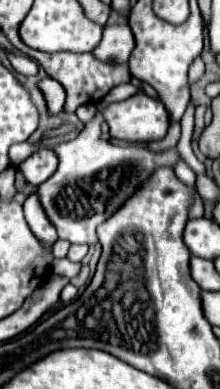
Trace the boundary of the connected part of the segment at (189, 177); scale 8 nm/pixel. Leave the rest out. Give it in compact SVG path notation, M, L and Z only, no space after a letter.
M183 158L175 164L175 174L177 174L177 178L179 178L179 180L183 180L185 184L189 184L189 186L193 186L193 188L195 188L195 172L185 164L185 160L183 160Z

